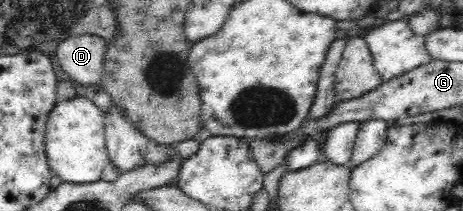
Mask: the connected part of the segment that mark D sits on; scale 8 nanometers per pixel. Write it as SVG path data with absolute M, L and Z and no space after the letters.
M68 36L54 52L62 71L80 85L101 83L106 41L100 36Z

